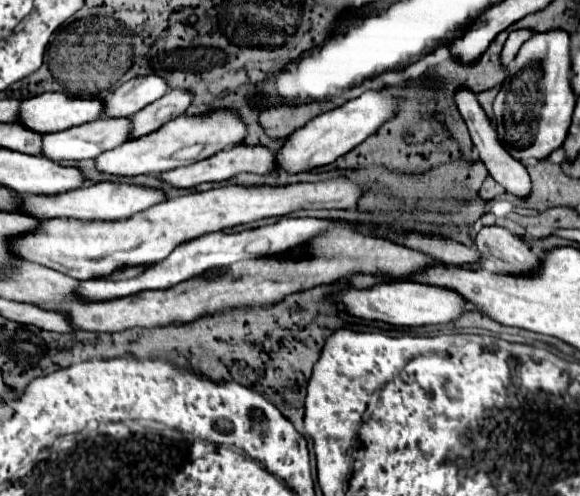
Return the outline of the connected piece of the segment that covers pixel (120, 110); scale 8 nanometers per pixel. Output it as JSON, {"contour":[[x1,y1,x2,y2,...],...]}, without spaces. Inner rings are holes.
{"contour":[[157,74,137,76,119,86,111,96,105,98,107,116,131,116,143,106,159,100,169,90,169,82]]}

